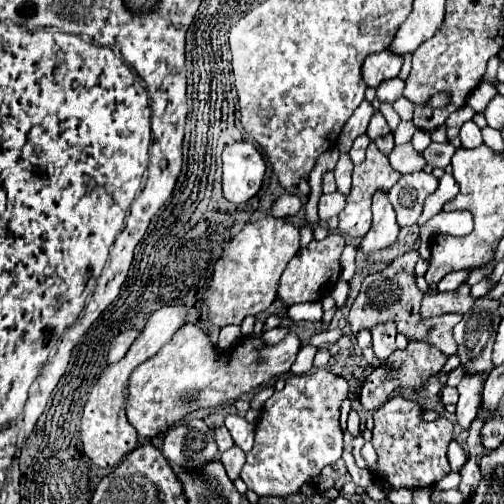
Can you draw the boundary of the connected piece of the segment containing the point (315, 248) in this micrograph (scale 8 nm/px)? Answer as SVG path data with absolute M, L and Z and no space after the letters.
M328 233L326 239L312 241L306 249L298 251L280 277L278 297L284 301L284 305L290 307L296 303L306 303L306 301L318 301L318 299L322 301L334 289L334 285L340 277L340 271L342 271L340 255L342 255L344 245L346 245L346 241L342 235Z

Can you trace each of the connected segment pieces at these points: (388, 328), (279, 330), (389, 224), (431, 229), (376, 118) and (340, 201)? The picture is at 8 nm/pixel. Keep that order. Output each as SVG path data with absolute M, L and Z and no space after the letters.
M384 323L378 327L372 327L372 339L374 339L374 355L382 361L386 361L386 353L396 351L396 329L394 323Z
M274 327L274 329L266 331L266 333L262 335L262 339L264 339L266 343L278 343L286 333L290 333L288 327Z
M378 191L374 195L374 203L372 203L372 227L360 241L358 249L366 255L378 253L382 249L388 249L390 245L394 245L394 241L398 239L398 233L400 233L400 227L396 223L396 213L394 213L386 193Z
M440 211L426 225L420 227L420 241L430 241L440 233L448 235L468 235L472 231L472 215L468 211Z
M376 111L370 119L370 125L368 125L368 137L374 141L376 137L384 137L386 133L390 133L390 129L386 125L386 119L382 117L380 111Z
M340 191L320 195L320 201L318 201L318 215L320 215L320 219L328 221L328 219L336 217L344 209L344 199L346 197Z

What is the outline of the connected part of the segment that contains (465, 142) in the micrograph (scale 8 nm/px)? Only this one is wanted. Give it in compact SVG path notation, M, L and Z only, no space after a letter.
M466 121L460 127L460 139L462 139L462 147L466 147L466 149L474 149L474 147L480 147L484 143L480 127L474 121Z

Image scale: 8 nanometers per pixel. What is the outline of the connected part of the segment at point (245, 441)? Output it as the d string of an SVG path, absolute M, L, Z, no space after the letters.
M228 415L224 425L228 427L228 431L234 440L234 443L238 445L244 452L250 451L252 445L254 445L255 427L250 425L242 415Z

